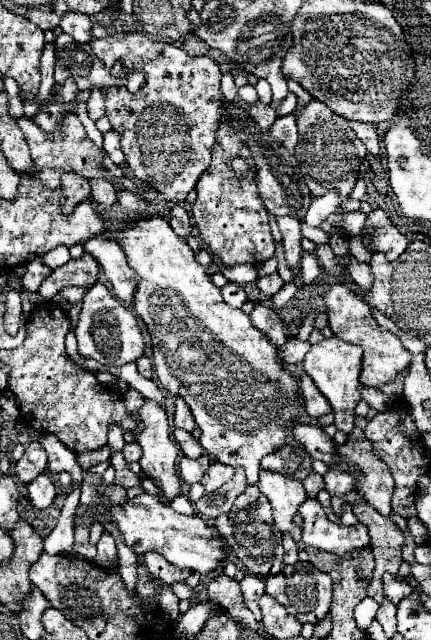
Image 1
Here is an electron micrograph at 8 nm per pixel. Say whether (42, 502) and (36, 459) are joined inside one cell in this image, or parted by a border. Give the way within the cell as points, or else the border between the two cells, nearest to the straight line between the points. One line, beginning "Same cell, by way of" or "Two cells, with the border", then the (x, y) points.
Two cells, with the border (24, 486), (29, 484), (29, 482), (32, 482), (35, 478), (37, 478), (39, 474), (47, 472)

